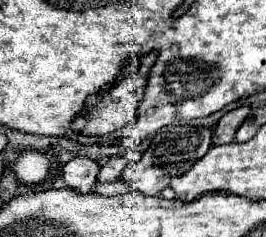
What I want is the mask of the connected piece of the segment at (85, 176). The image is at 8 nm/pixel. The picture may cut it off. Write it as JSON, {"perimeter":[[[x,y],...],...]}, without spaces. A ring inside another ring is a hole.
{"perimeter":[[[76,156],[76,158],[72,158],[70,162],[64,164],[62,178],[64,178],[68,188],[74,188],[74,190],[86,194],[86,192],[90,192],[94,188],[98,170],[100,170],[100,166],[98,166],[96,160]]]}

